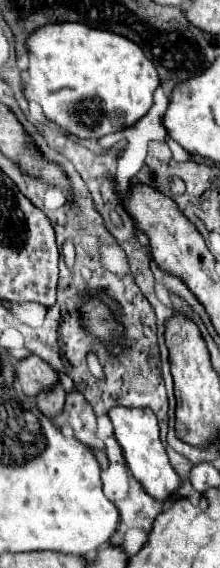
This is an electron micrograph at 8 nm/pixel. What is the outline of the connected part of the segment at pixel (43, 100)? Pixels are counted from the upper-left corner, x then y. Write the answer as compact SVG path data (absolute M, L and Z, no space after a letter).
M53 23L53 25L45 25L41 29L37 29L29 39L27 39L27 47L29 47L29 69L27 69L27 77L25 77L25 97L27 101L35 101L41 105L45 117L53 123L57 123L61 129L65 129L67 133L71 135L77 135L81 139L101 139L103 135L109 135L109 133L115 133L115 131L121 131L125 127L131 127L135 125L153 105L153 93L155 89L159 87L159 75L157 75L157 69L155 65L145 57L145 53L141 51L141 47L137 43L133 43L131 39L125 39L123 35L117 35L117 33L111 33L111 31L103 31L103 29L93 29L93 27L87 27L83 23Z

